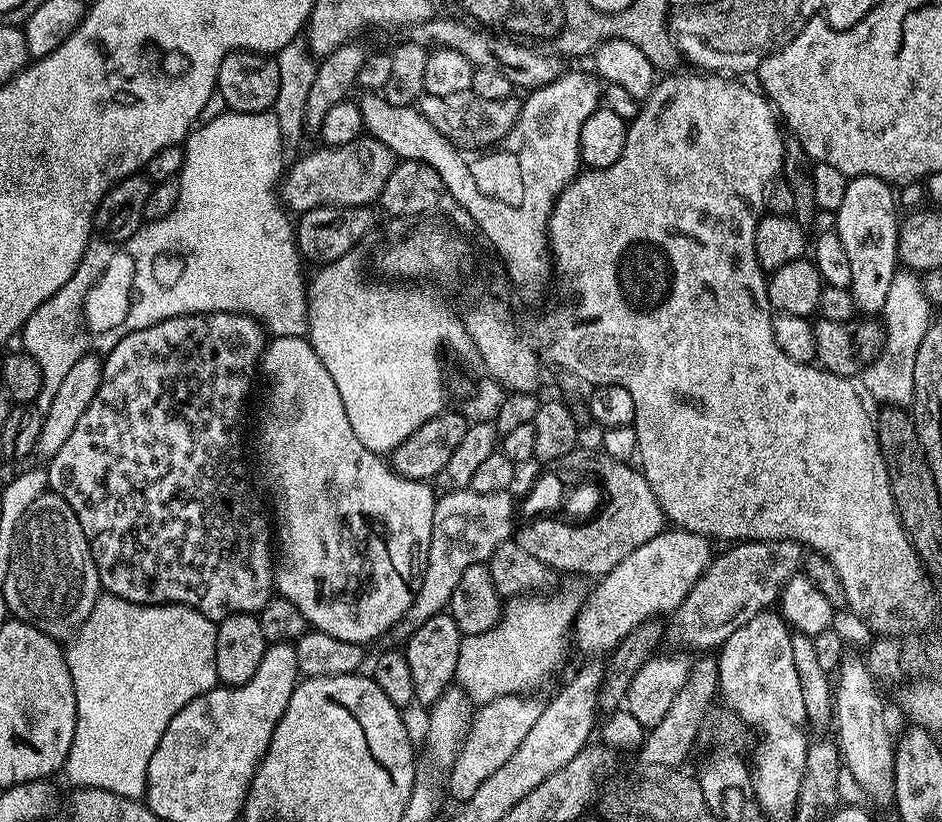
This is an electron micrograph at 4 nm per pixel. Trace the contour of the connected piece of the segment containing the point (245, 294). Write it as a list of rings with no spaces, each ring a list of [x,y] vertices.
[[[221,111],[221,116],[213,120],[205,119],[199,126],[193,127],[188,133],[186,151],[184,153],[184,165],[178,177],[180,193],[178,202],[170,214],[161,220],[147,221],[128,240],[113,242],[103,238],[96,238],[88,245],[88,249],[82,254],[82,262],[78,270],[74,270],[74,278],[58,290],[34,314],[30,314],[28,321],[24,323],[22,337],[24,336],[23,351],[32,356],[41,371],[41,392],[35,400],[35,407],[43,410],[50,406],[54,394],[58,394],[58,386],[66,379],[66,374],[77,365],[83,356],[92,354],[107,354],[122,338],[126,338],[132,332],[154,326],[163,320],[169,320],[175,316],[193,316],[199,312],[242,312],[260,321],[265,329],[273,337],[278,336],[303,336],[308,335],[308,289],[306,276],[304,280],[305,261],[300,254],[300,247],[296,244],[296,230],[289,213],[285,211],[278,199],[278,185],[286,171],[286,159],[284,160],[284,132],[280,129],[280,120],[275,116],[275,111],[267,112],[234,112]]]

